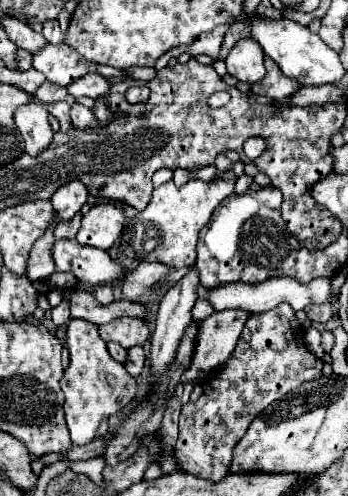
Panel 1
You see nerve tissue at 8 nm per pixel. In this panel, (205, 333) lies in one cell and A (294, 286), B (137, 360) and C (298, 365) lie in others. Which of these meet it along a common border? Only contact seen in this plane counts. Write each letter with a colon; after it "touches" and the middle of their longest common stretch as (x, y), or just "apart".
A: touches (234, 309)
B: apart
C: touches (234, 347)

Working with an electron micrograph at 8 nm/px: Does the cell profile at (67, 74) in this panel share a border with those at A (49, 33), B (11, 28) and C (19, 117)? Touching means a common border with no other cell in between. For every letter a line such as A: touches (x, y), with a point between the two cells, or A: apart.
A: touches (55, 44)
B: touches (39, 48)
C: apart

